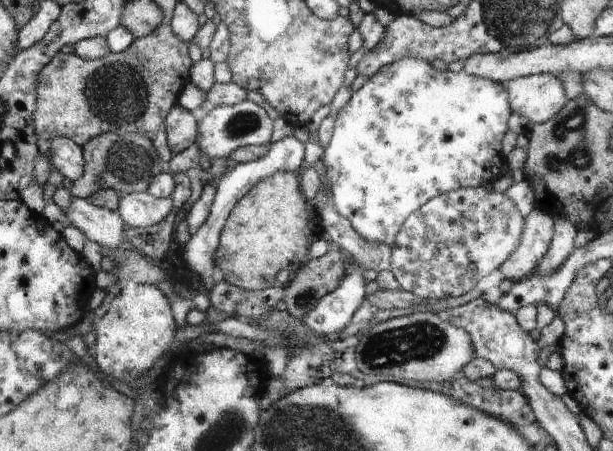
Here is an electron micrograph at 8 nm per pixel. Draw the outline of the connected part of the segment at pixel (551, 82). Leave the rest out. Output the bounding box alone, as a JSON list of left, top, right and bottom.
[504,74,568,123]

